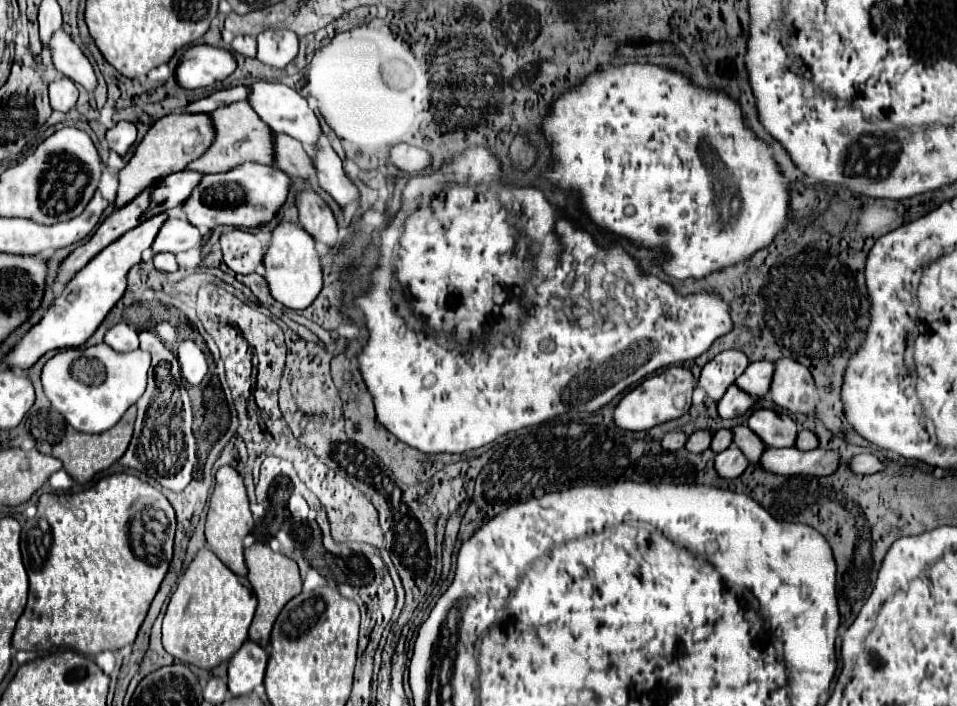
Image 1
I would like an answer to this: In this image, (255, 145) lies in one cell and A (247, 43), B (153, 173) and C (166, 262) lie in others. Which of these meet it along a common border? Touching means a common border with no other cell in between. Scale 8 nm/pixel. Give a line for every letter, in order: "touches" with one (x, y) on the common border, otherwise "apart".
A: apart
B: touches (210, 144)
C: apart

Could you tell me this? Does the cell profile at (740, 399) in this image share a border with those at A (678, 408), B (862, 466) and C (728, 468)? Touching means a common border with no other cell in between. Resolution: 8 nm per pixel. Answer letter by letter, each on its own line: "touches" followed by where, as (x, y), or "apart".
A: apart
B: apart
C: apart

